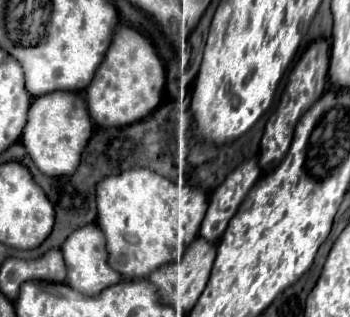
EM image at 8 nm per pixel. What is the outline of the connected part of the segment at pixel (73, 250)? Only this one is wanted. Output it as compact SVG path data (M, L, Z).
M93 223L93 225L85 225L81 229L75 229L67 239L65 245L61 245L65 263L67 263L67 285L71 285L73 289L85 293L85 295L97 295L101 289L121 281L123 277L109 267L107 263L107 249L105 249L105 235L101 233L101 229Z

